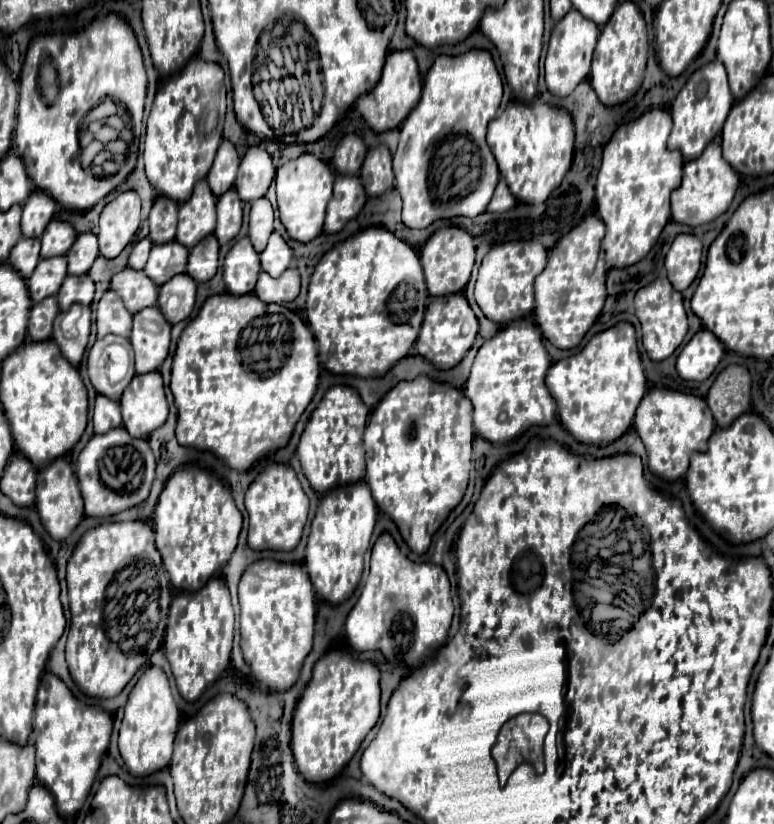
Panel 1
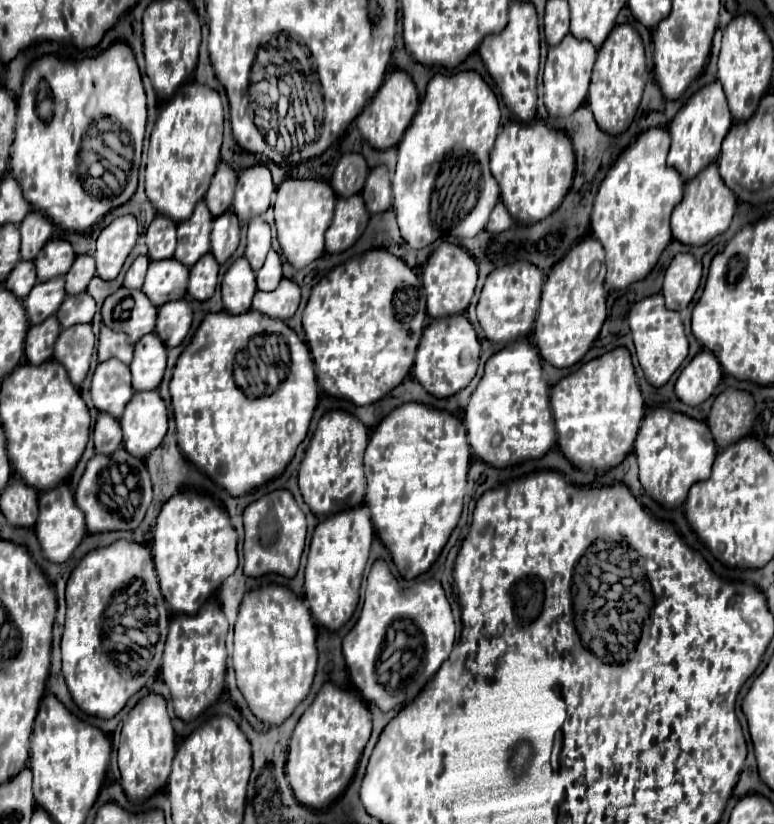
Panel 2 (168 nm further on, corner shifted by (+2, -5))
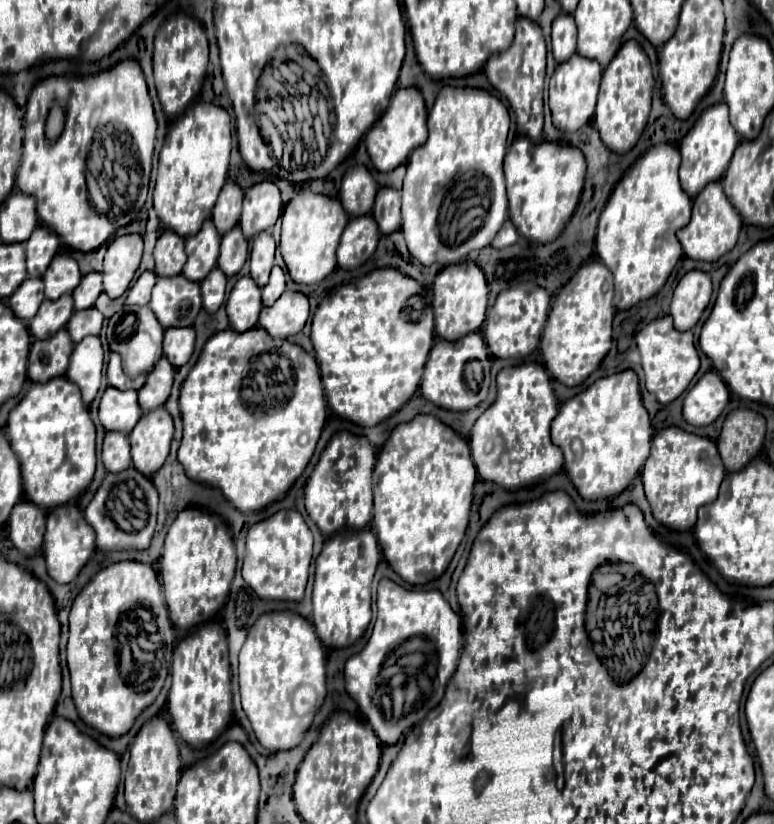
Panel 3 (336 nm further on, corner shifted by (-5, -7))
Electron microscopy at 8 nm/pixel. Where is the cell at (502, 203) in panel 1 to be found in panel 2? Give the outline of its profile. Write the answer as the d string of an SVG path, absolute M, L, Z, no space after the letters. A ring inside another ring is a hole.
M497 201L491 217L489 217L489 223L487 223L487 231L493 231L493 233L501 233L505 229L509 229L513 223L513 217L509 217L509 211L505 209L505 205L501 205L501 201Z

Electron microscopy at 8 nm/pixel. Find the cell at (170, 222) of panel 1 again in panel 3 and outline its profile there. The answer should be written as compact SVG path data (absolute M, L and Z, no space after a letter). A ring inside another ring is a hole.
M164 231L156 243L154 249L154 261L156 269L154 273L160 275L180 275L182 267L186 263L186 253L184 253L184 239L176 235L174 231Z

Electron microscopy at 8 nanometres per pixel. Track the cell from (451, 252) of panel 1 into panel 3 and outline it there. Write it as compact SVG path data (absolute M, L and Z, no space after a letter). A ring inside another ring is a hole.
M474 261L448 265L436 275L432 285L432 309L436 319L436 333L440 339L460 339L472 331L478 331L486 319L488 285L482 269Z

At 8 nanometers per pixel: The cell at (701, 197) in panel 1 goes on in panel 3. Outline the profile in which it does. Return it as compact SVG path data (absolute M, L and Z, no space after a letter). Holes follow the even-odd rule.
M716 181L716 183L708 183L708 187L704 187L704 191L700 191L700 195L694 199L692 219L690 219L690 223L684 229L680 229L676 233L676 237L680 239L686 257L690 257L694 261L714 263L724 253L728 253L728 251L734 249L734 245L738 241L740 227L742 227L740 215L730 205L728 197L722 191L722 185Z

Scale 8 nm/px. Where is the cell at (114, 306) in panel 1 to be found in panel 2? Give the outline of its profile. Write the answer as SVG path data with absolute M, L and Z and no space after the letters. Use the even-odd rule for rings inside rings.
M101 325L99 361L105 361L109 357L117 357L129 365L133 357L133 345L129 345L129 337L125 337L125 333L113 333L113 329L109 329L107 325Z

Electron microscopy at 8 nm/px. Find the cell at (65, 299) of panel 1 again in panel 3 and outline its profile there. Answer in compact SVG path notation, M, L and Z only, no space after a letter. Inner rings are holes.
M96 307L86 309L86 311L74 311L66 329L68 329L72 341L80 343L80 339L84 339L86 335L100 335L102 321L104 321L104 317Z

